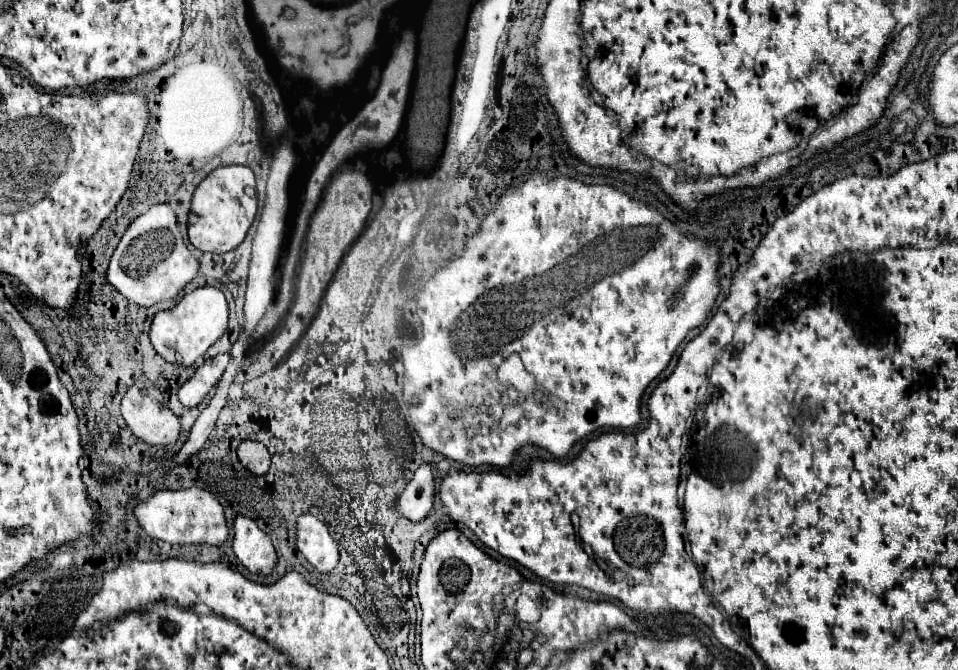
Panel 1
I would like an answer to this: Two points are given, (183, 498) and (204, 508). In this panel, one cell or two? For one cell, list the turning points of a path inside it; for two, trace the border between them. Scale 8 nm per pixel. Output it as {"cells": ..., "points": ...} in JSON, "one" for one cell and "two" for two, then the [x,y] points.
{"cells":"one","points":[[194,502]]}

